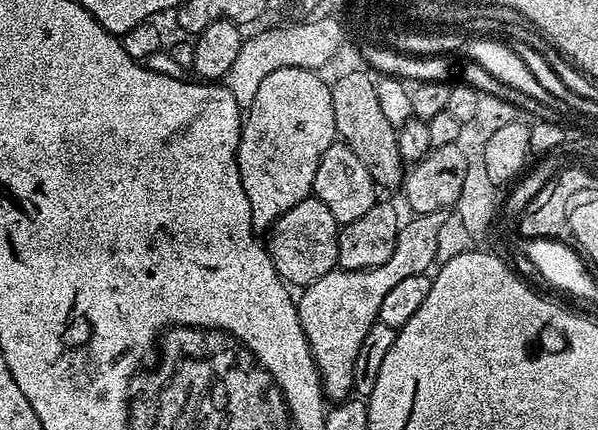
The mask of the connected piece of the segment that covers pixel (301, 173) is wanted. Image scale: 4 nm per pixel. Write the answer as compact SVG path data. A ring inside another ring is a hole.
M309 68L273 70L264 78L261 86L257 86L257 94L246 109L243 130L239 134L239 173L241 186L245 186L245 198L249 198L251 224L256 230L270 229L275 220L285 214L285 210L293 210L297 202L312 195L317 166L325 150L336 143L331 84L319 76L318 71Z

